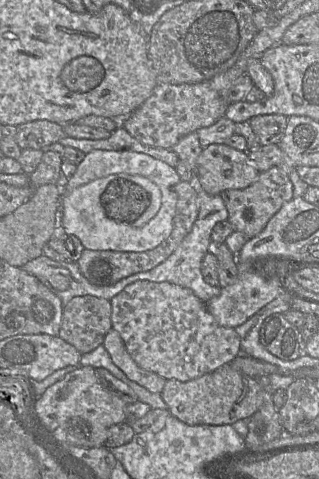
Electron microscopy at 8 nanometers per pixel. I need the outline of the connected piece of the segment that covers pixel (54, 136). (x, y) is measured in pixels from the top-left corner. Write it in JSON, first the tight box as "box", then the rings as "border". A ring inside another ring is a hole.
{"box":[16,120,66,150],"border":[[[35,120],[16,127],[16,142],[22,150],[42,149],[66,136],[62,125],[48,120]]]}

